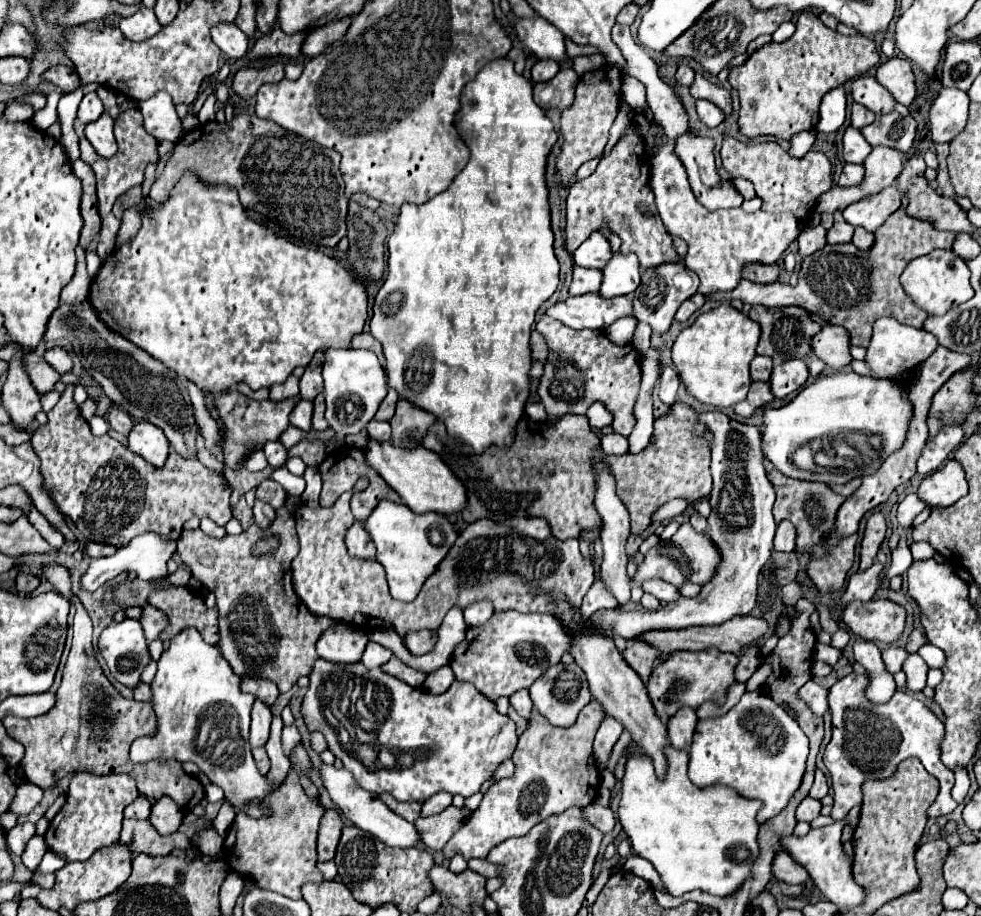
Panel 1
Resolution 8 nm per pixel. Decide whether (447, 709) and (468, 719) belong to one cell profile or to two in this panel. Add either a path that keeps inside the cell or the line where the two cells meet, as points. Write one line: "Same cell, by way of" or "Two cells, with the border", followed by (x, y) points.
Same cell, by way of (447, 714)

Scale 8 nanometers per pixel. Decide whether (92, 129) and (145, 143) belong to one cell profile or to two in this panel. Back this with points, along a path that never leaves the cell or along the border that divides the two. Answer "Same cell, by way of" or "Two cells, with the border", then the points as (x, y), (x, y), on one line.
Two cells, with the border (86, 136), (86, 139), (92, 144), (98, 155), (107, 158), (113, 157), (118, 150), (118, 142), (114, 133), (115, 120)

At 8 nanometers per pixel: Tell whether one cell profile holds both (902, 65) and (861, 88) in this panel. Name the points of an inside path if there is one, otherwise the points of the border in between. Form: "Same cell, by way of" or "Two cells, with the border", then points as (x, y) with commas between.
Two cells, with the border (873, 74), (876, 76), (878, 83), (886, 87), (886, 89), (890, 91), (891, 96), (894, 96), (895, 102), (898, 103)

